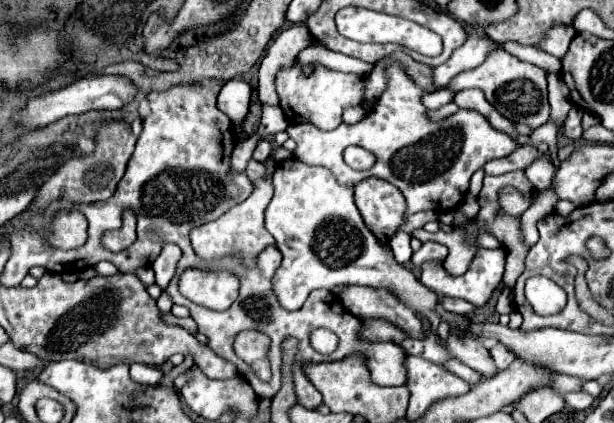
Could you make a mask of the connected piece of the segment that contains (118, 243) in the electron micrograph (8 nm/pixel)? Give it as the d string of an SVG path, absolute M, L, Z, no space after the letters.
M124 213L122 229L107 231L102 238L102 244L112 251L120 251L126 249L134 239L136 239L136 217L134 213Z

